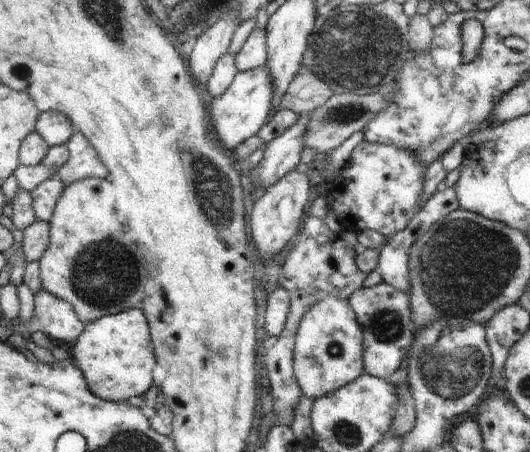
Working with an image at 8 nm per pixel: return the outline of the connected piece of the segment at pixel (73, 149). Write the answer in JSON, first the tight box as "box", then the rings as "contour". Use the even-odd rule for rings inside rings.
{"box":[57,130,108,184],"contour":[[[75,130],[66,143],[68,162],[57,170],[57,178],[66,184],[74,184],[84,178],[108,178],[108,170],[90,146],[84,134]]]}

